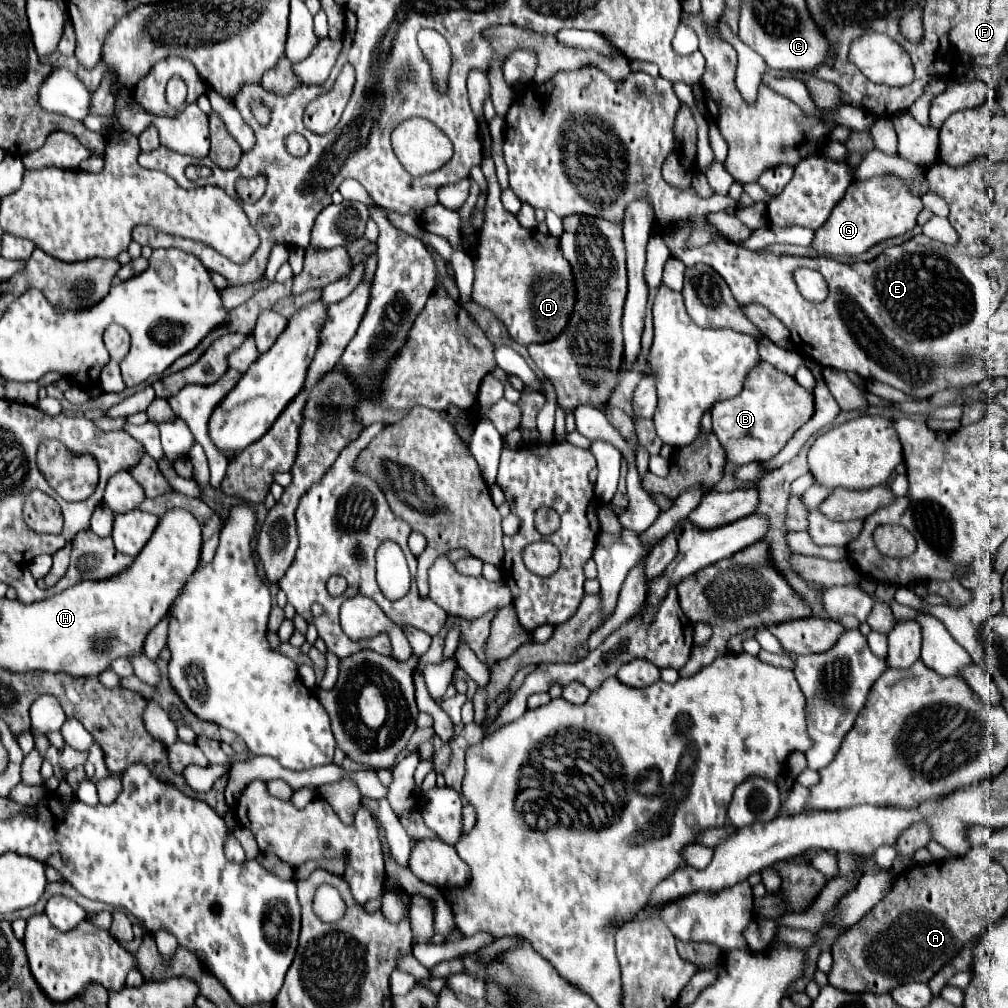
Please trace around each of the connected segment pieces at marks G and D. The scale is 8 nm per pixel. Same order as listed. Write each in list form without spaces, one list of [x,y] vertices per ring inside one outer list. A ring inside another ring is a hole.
[[[883,174],[871,180],[853,182],[839,204],[833,208],[827,222],[815,230],[813,248],[829,256],[857,256],[871,246],[901,236],[915,228],[915,220],[923,210],[921,198],[911,194],[907,184],[895,174]]]
[[[497,176],[489,178],[489,196],[485,206],[485,218],[475,232],[475,248],[473,248],[473,266],[475,266],[475,282],[473,282],[473,300],[491,310],[507,328],[509,336],[523,346],[529,344],[543,344],[555,340],[561,330],[565,330],[573,306],[575,306],[575,276],[571,274],[571,264],[563,258],[563,250],[559,246],[559,238],[551,234],[541,234],[539,230],[527,230],[519,226],[517,218],[507,212],[501,204],[501,188]]]

